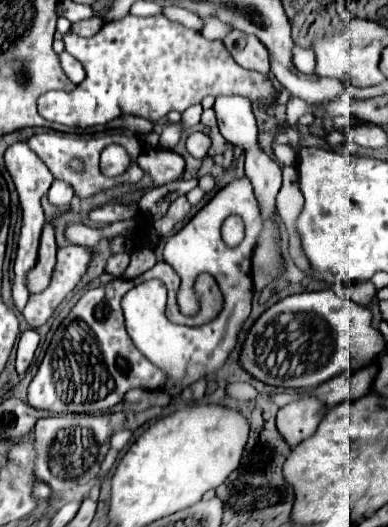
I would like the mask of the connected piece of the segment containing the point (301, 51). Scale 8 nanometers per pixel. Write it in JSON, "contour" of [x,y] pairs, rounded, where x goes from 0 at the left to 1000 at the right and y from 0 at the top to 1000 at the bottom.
{"contour":[[[755,91],[755,118],[760,125],[786,137],[786,140],[807,140],[807,129],[812,129],[812,102],[807,95],[786,95],[786,91]]]}

